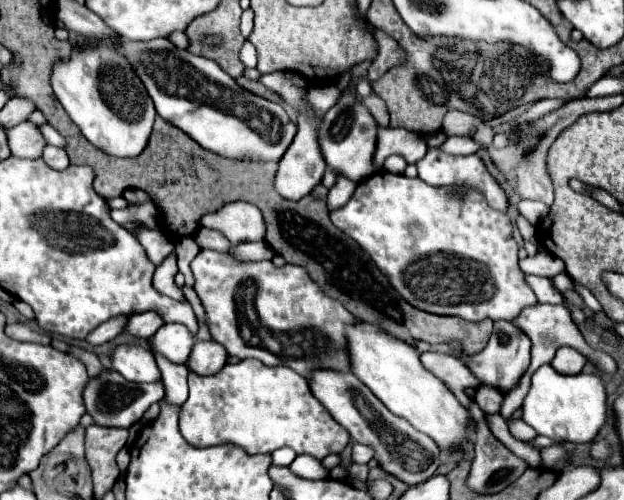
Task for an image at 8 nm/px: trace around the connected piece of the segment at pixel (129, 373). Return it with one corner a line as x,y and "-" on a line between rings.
118,345
112,351
112,369
128,381
160,381
160,371
152,351
142,345

